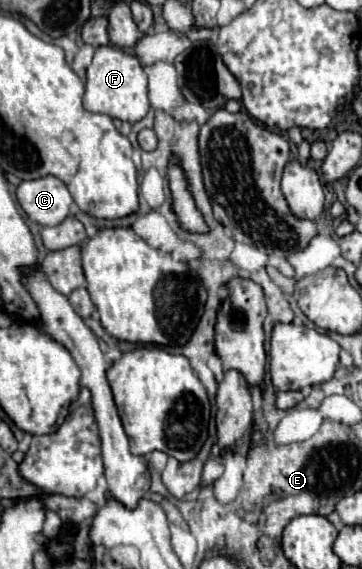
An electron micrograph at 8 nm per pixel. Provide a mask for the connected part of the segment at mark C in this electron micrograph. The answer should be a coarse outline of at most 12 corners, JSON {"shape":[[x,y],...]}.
{"shape":[[56,177],[22,181],[18,203],[30,221],[58,225],[72,195]]}

